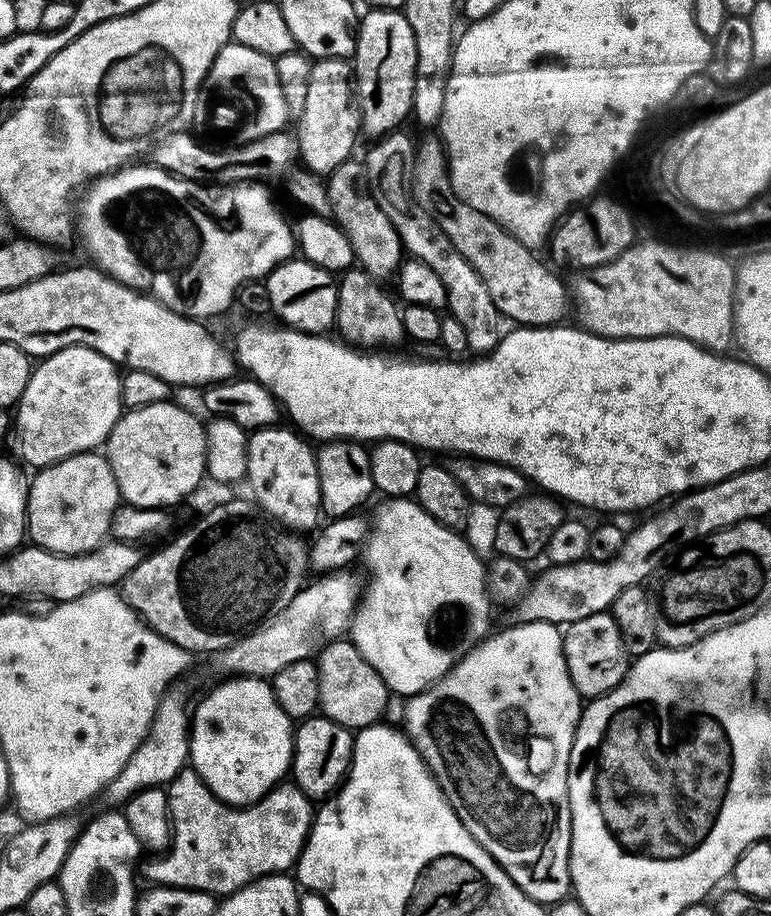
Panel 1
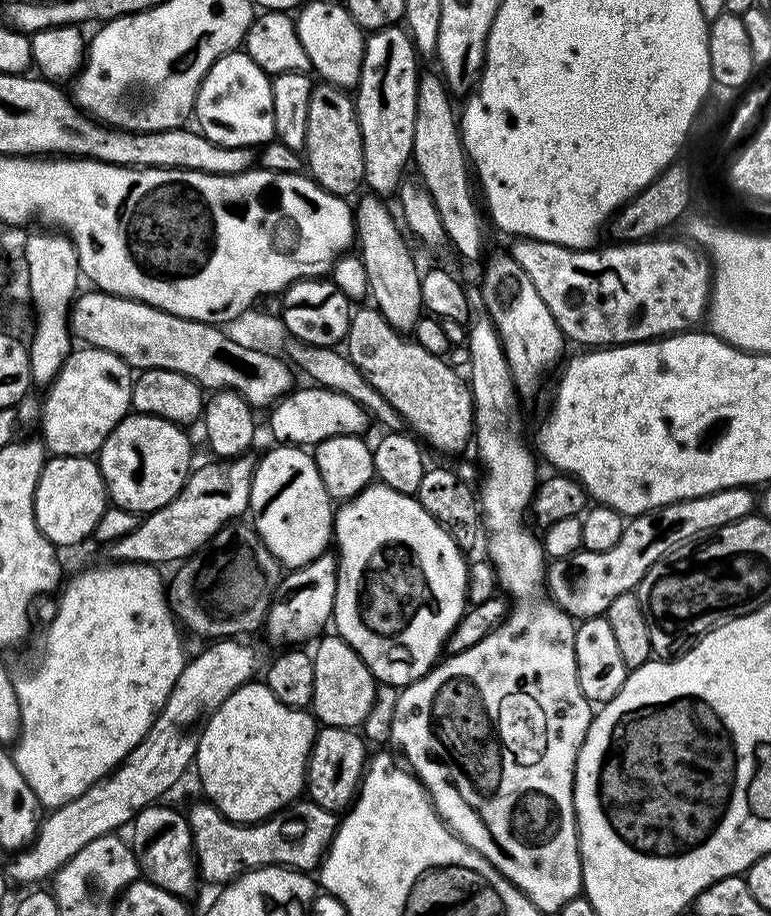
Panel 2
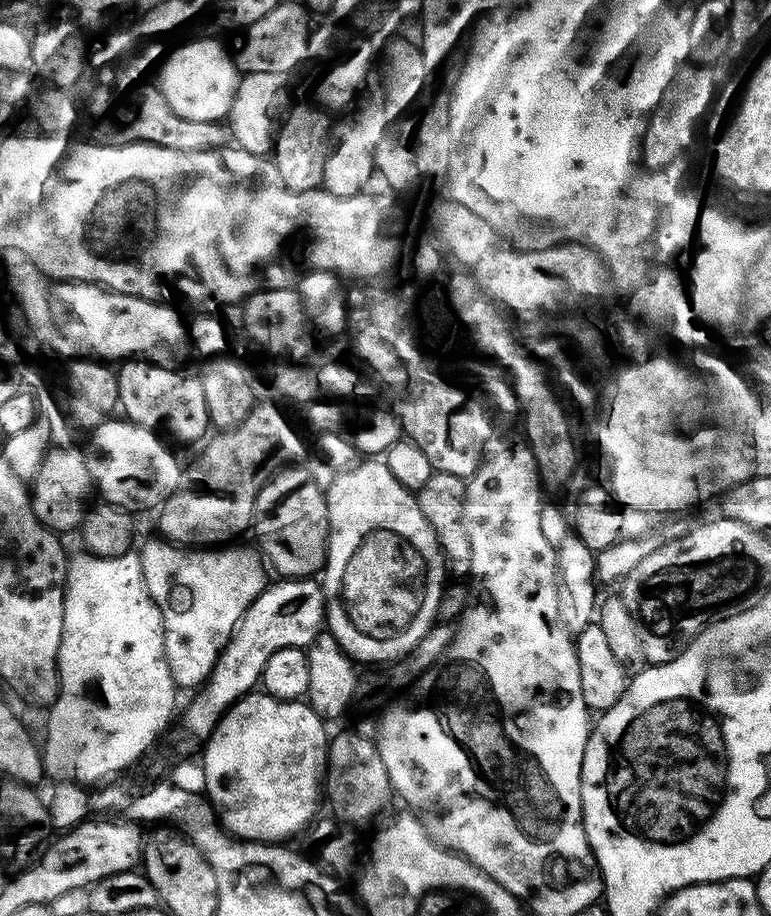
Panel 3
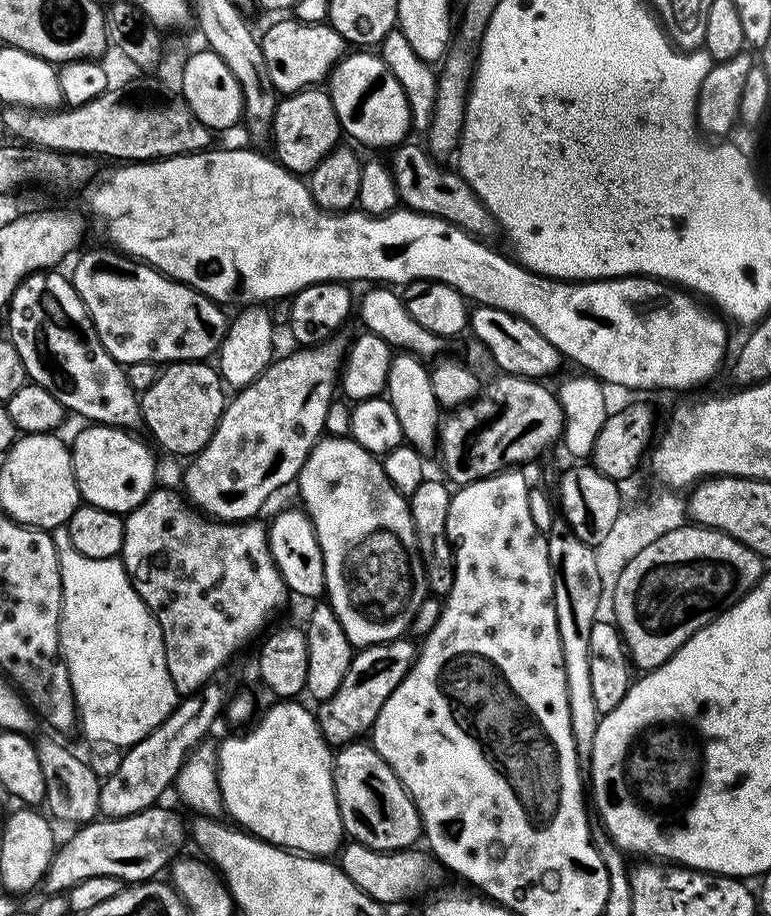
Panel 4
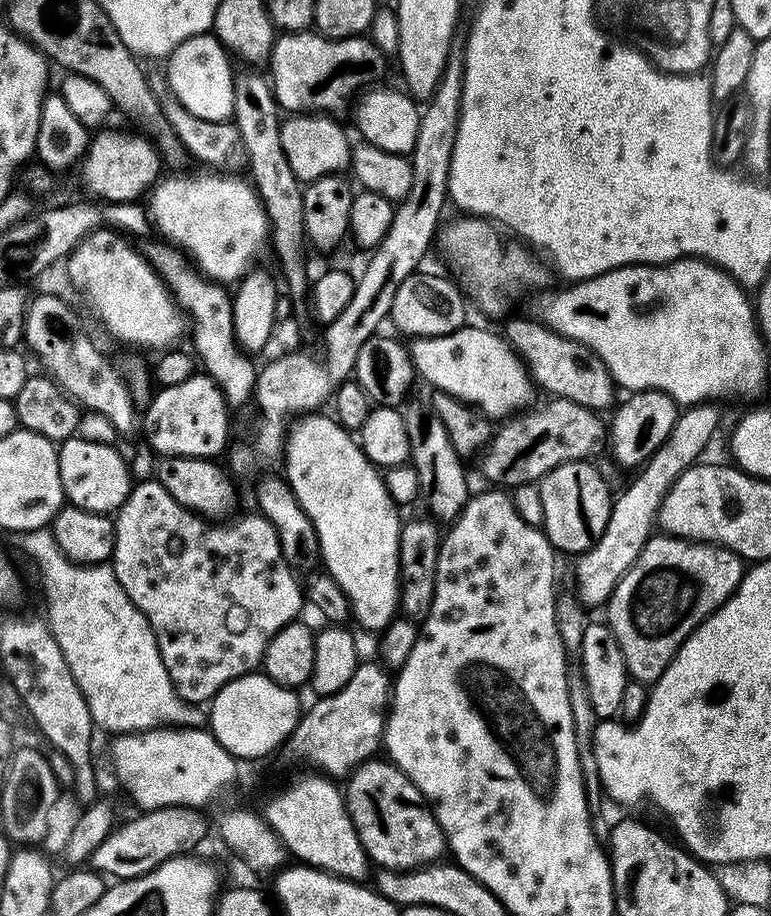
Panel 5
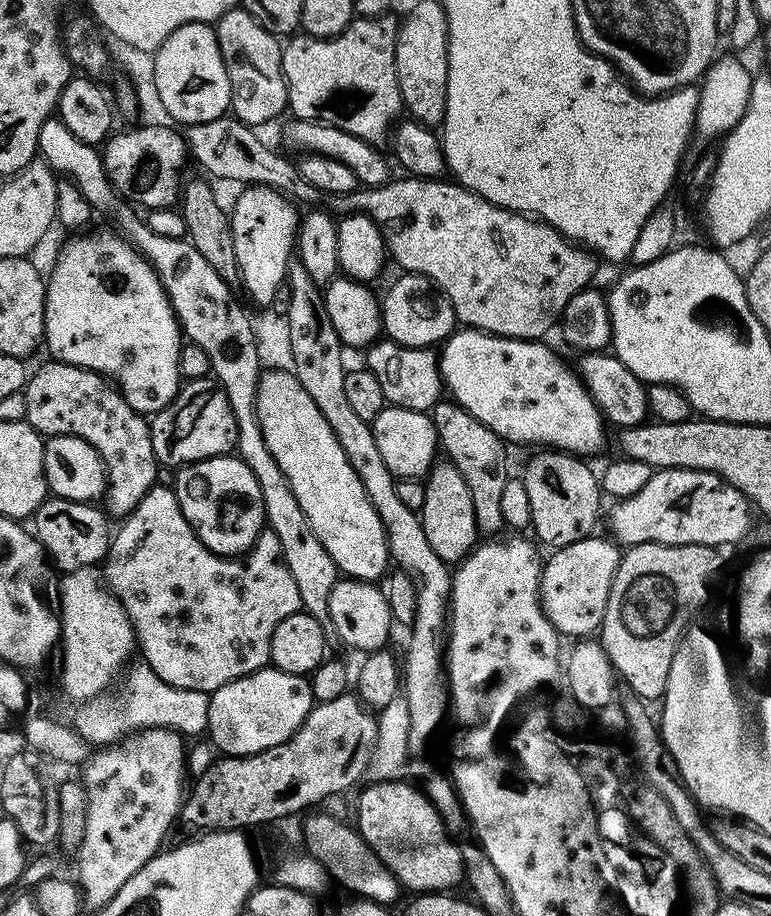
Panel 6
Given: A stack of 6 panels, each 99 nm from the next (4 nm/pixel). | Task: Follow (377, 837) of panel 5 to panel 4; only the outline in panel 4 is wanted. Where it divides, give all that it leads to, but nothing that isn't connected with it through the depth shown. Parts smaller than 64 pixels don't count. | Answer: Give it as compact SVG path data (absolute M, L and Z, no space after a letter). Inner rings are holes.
M353 742L343 745L343 747L335 753L332 762L332 777L334 778L334 794L338 798L338 810L342 818L342 826L344 827L345 833L347 833L355 843L361 844L362 846L370 846L370 850L378 850L379 852L401 852L404 848L413 847L413 845L421 839L422 825L420 815L414 806L414 802L410 798L410 794L406 790L406 786L402 786L398 774L394 774L394 770L390 770L390 766L376 753L376 749L372 747L371 743Z

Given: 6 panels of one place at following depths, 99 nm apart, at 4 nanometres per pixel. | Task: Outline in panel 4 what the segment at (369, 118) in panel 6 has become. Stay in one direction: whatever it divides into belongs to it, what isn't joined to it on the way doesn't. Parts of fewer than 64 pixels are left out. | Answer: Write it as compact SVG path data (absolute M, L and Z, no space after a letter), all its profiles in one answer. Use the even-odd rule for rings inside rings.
M295 18L270 25L264 36L262 34L259 37L259 43L265 55L270 82L280 94L300 94L316 86L312 84L323 85L346 52L345 40L334 31L331 24L304 24Z

